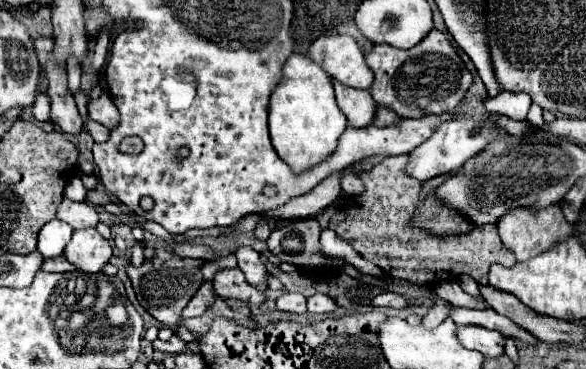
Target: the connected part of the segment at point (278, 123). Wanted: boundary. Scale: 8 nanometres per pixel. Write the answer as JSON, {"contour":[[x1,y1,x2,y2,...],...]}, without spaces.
{"contour":[[291,54,283,64,283,74,269,102,269,132,275,152,295,172,303,172,321,160,325,160,335,148,337,140,347,126,347,118,341,114,329,74,321,70,305,54]]}

